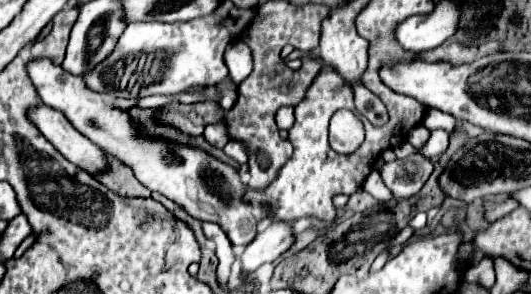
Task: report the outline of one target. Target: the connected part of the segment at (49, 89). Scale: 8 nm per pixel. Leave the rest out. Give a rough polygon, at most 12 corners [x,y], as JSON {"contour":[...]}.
{"contour":[[47,57],[25,69],[45,105],[147,189],[257,235],[239,173],[201,149],[139,137],[127,111]]}

